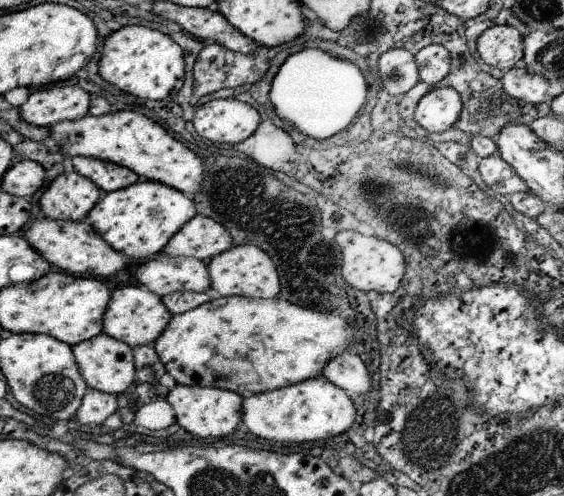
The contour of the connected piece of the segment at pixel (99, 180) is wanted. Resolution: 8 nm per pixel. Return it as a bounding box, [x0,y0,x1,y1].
[71,156,141,194]

